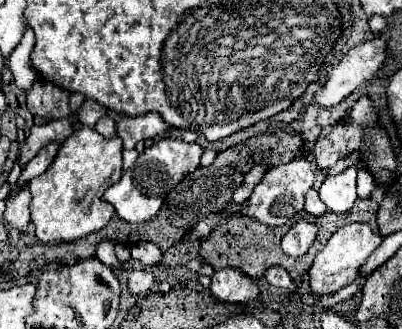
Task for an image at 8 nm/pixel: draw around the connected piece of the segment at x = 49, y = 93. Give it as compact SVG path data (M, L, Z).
M36 81L32 89L26 93L26 105L32 115L42 117L42 119L62 119L70 115L68 109L68 97L70 93L58 85L46 83L46 81Z

